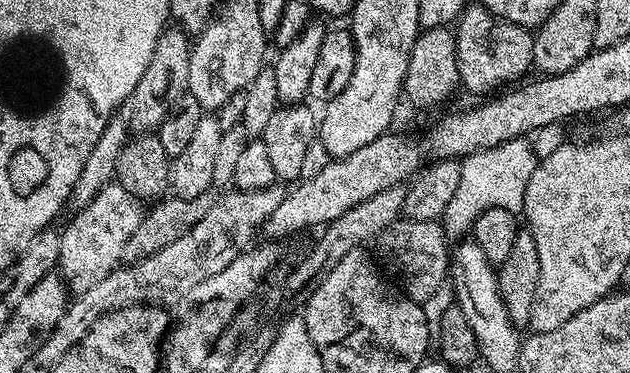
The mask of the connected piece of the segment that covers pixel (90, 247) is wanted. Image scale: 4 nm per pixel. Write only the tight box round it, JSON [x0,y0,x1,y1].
[59,183,143,294]

